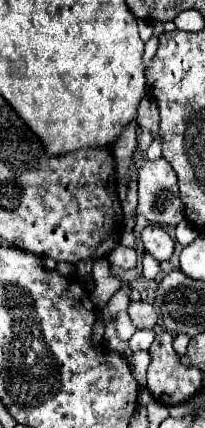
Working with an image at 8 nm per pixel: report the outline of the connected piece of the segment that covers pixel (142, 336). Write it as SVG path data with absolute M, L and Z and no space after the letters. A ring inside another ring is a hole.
M139 330L133 338L131 338L131 348L133 350L147 350L149 346L151 346L151 342L153 342L153 332L151 330ZM135 344L137 344L137 348L135 348Z

